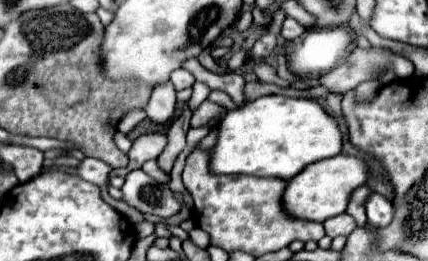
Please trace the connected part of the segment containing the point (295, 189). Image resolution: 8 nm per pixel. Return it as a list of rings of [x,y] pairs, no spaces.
[[[339,154],[335,158],[319,160],[315,164],[309,164],[303,172],[299,172],[299,176],[293,176],[287,182],[287,188],[283,192],[283,210],[298,219],[323,223],[328,218],[345,212],[351,190],[365,184],[365,180],[367,168],[359,158]]]

